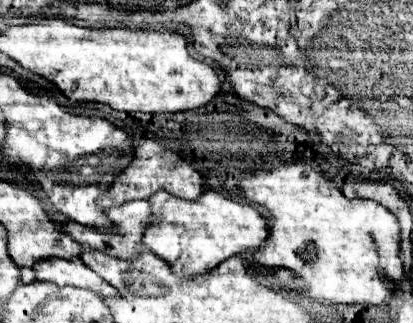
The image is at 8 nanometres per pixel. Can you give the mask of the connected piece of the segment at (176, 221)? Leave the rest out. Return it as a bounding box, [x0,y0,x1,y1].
[141,190,267,276]

